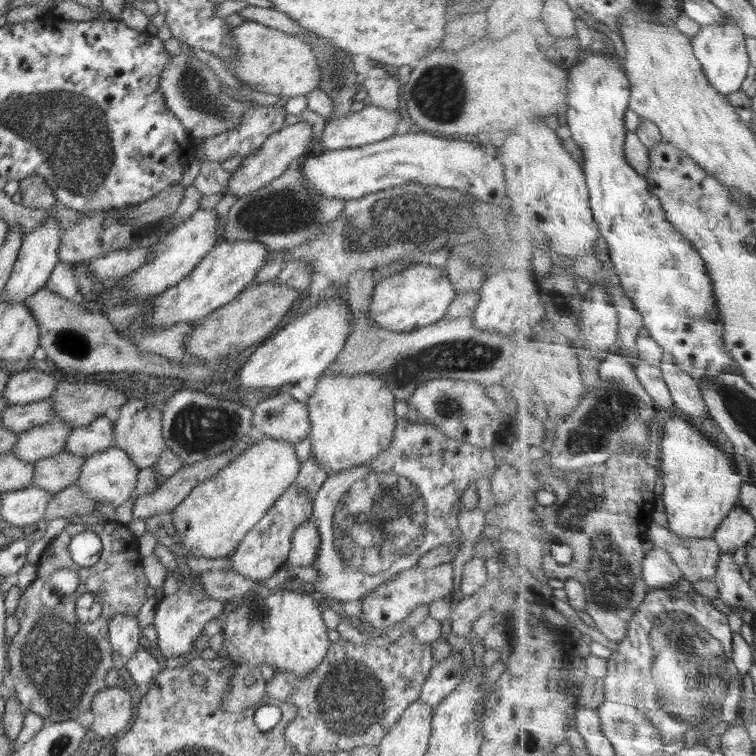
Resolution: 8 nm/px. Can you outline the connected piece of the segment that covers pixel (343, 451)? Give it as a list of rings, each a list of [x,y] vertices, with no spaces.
[[[322,373],[317,380],[305,407],[311,426],[311,455],[326,474],[366,465],[388,449],[398,418],[394,410],[395,398],[390,388],[386,388],[384,376]]]

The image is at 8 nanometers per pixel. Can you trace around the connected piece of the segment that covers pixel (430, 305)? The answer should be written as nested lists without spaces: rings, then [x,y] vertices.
[[[423,261],[406,267],[401,272],[387,275],[375,283],[368,309],[369,319],[390,332],[412,332],[434,324],[447,316],[448,307],[457,294],[449,273]]]

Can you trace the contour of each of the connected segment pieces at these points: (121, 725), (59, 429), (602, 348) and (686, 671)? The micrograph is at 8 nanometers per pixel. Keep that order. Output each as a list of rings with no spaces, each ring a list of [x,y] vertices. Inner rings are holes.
[[[122,684],[106,686],[93,698],[91,712],[94,722],[90,729],[100,736],[96,739],[112,739],[119,732],[124,732],[130,718],[134,716],[130,693]]]
[[[54,417],[51,422],[31,427],[18,435],[12,453],[23,462],[35,464],[38,460],[64,451],[71,430],[70,424]]]
[[[602,282],[594,283],[585,295],[581,327],[590,344],[591,354],[604,362],[620,345],[619,308],[613,294]]]
[[[677,586],[652,589],[632,619],[627,638],[618,642],[617,651],[609,658],[606,700],[644,713],[660,727],[667,745],[674,744],[685,734],[685,748],[690,748],[699,729],[710,730],[722,722],[740,721],[744,674],[734,660],[735,633],[730,616],[713,606],[711,598],[679,591]]]

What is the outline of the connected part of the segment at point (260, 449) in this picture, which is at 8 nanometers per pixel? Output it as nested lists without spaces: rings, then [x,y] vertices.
[[[268,435],[256,439],[256,444],[238,454],[228,466],[209,476],[203,483],[197,484],[188,496],[171,511],[172,525],[182,539],[182,545],[190,550],[190,555],[200,558],[228,558],[237,549],[237,544],[258,523],[278,497],[294,484],[301,468],[295,446],[284,440],[276,440]]]

